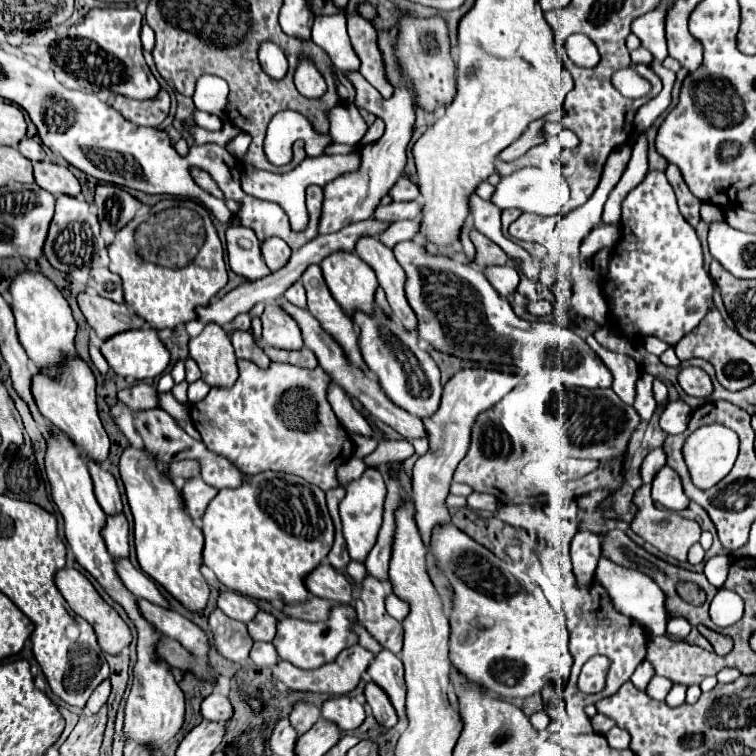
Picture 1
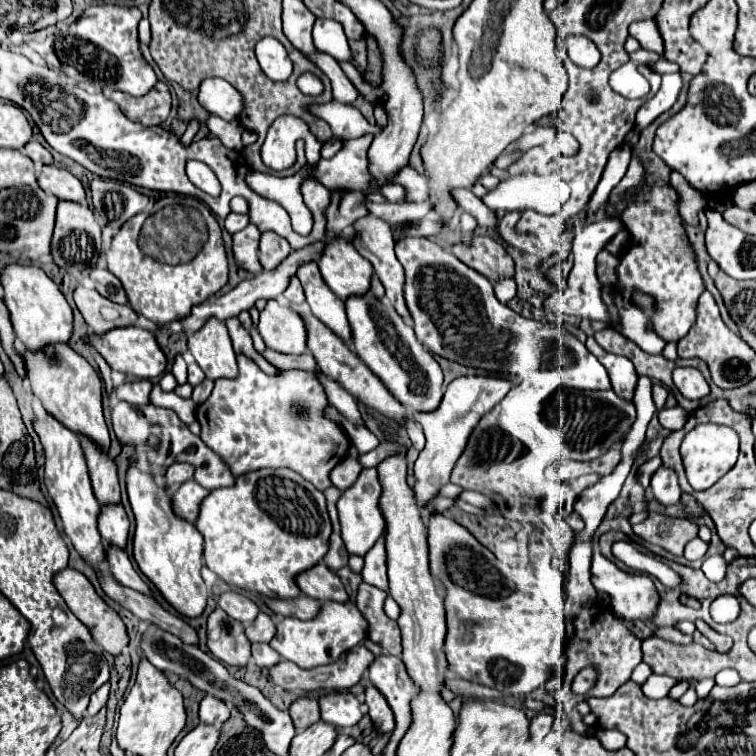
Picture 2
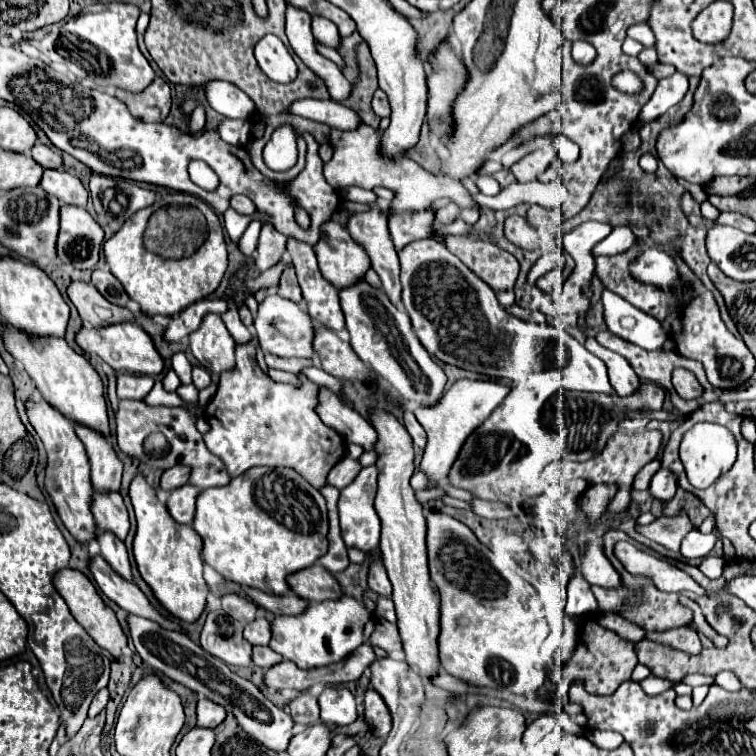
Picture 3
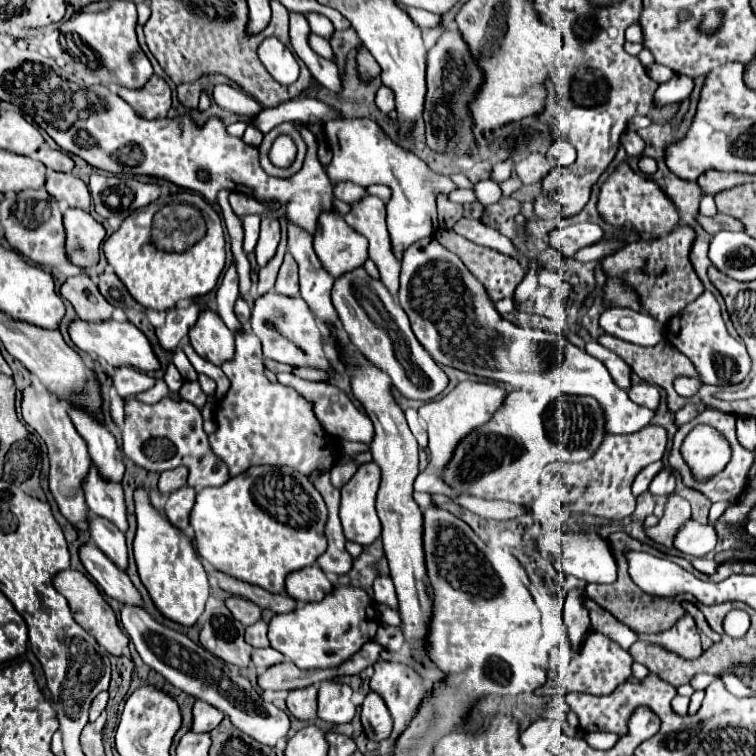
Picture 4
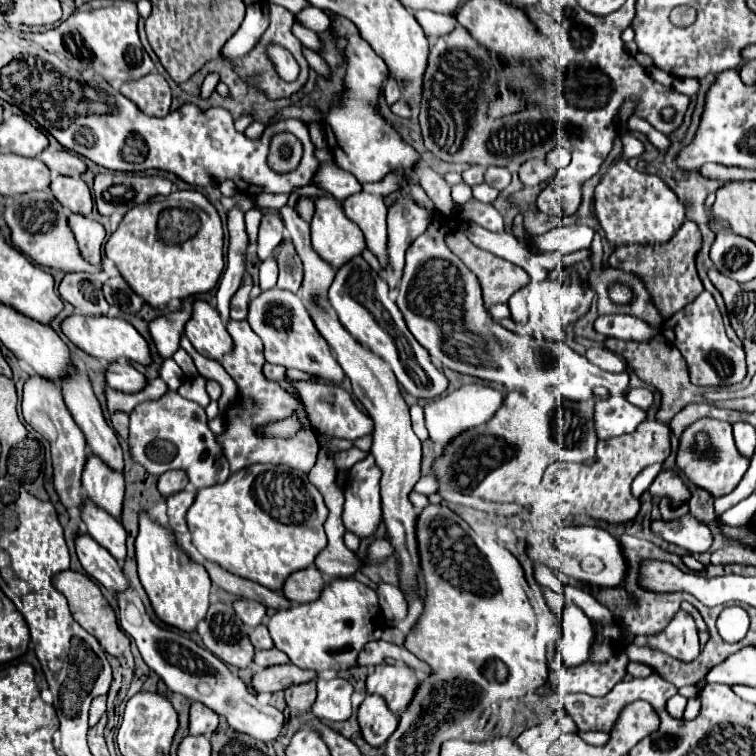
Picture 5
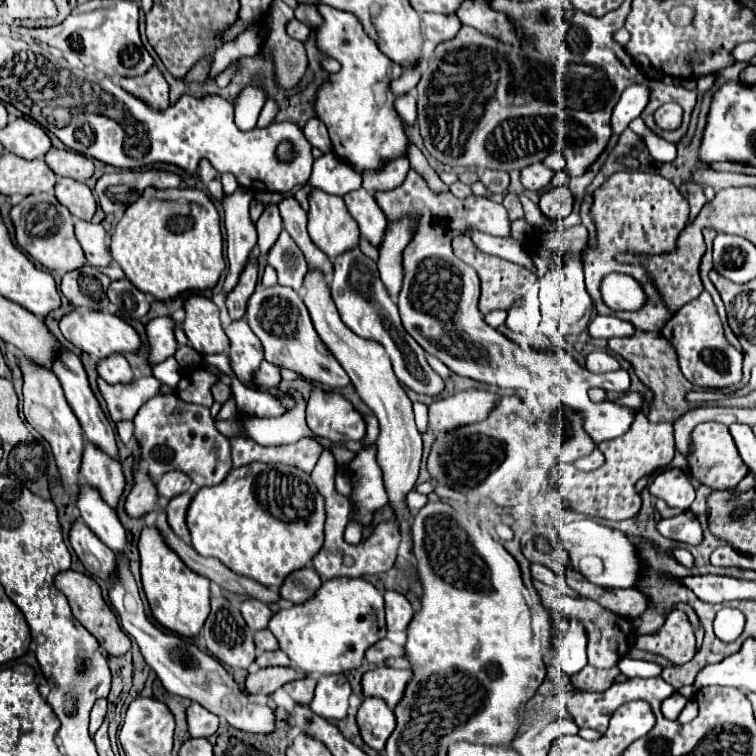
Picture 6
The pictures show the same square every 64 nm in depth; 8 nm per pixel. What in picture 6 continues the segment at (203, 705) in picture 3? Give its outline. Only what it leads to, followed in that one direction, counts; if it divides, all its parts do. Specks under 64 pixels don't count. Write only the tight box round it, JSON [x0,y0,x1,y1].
[188,702,218,738]

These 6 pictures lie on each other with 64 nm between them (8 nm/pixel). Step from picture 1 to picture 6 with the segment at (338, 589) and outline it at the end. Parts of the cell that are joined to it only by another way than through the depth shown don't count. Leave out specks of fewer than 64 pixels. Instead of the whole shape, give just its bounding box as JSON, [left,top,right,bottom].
[280,566,322,604]

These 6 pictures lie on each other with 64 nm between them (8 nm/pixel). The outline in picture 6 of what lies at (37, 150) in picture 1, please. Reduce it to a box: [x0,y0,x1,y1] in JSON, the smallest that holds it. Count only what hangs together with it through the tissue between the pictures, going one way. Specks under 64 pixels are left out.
[44,148,94,182]

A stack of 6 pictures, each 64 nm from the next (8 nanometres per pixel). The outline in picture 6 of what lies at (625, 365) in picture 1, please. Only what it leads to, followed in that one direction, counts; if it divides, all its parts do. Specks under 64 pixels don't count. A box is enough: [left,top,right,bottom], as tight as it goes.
[586,350,620,372]

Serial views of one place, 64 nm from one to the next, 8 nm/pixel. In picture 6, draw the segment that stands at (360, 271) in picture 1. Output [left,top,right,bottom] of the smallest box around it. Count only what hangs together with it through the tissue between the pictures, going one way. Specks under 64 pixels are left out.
[308,190,360,260]

